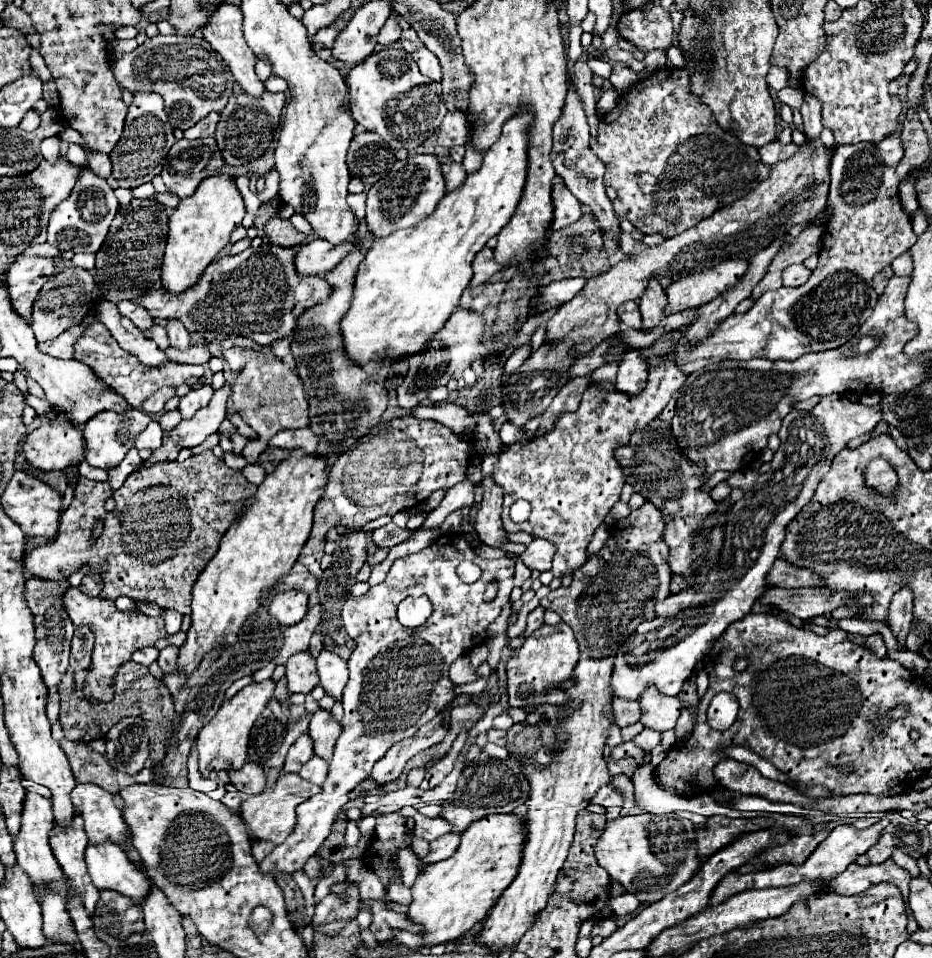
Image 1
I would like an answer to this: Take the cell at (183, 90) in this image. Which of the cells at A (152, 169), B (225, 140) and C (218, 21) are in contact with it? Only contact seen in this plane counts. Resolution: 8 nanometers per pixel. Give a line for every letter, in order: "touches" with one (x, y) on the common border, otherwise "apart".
A: touches (163, 104)
B: touches (226, 103)
C: touches (219, 55)

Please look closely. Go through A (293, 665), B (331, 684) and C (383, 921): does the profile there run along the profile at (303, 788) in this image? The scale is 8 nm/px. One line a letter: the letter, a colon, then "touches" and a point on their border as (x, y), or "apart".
A: apart
B: apart
C: apart

